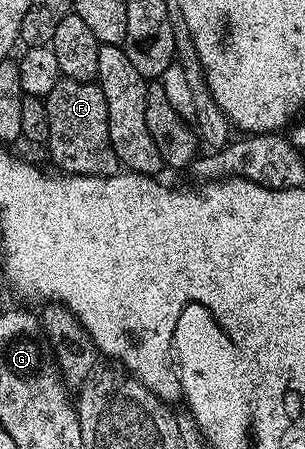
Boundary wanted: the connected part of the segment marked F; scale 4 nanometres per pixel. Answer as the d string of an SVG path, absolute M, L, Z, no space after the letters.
M59 77L56 88L46 94L44 101L48 112L48 140L45 145L59 171L88 176L119 173L120 163L108 136L108 104L97 81L77 82Z

